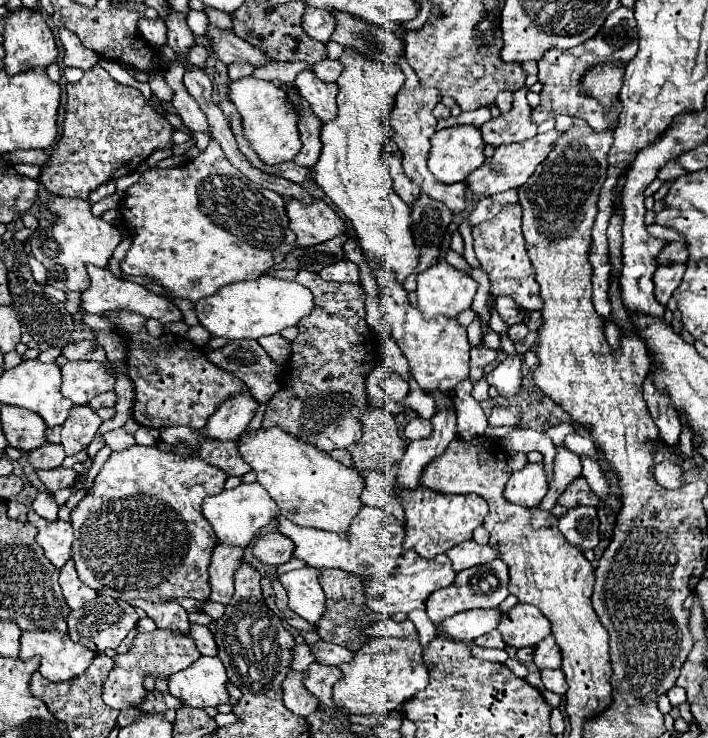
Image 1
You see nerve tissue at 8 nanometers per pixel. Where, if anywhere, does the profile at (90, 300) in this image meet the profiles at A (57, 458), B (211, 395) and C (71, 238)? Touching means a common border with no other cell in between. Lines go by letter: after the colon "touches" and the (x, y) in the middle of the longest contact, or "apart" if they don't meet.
A: apart
B: touches (132, 312)
C: touches (88, 274)

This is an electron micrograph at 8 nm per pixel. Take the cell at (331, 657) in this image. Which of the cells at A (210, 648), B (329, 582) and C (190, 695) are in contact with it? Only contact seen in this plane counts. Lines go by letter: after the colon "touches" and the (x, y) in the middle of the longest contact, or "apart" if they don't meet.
A: apart
B: touches (338, 644)
C: apart

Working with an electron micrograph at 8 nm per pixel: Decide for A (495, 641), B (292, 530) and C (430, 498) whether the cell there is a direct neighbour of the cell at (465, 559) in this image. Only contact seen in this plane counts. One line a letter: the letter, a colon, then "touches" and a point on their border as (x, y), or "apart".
A: apart
B: touches (449, 563)
C: touches (458, 543)

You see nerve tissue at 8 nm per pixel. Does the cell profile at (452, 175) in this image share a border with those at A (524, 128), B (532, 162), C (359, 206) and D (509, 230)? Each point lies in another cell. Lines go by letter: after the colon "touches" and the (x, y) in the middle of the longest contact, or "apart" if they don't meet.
A: touches (481, 136)
B: touches (474, 170)
C: apart
D: apart

